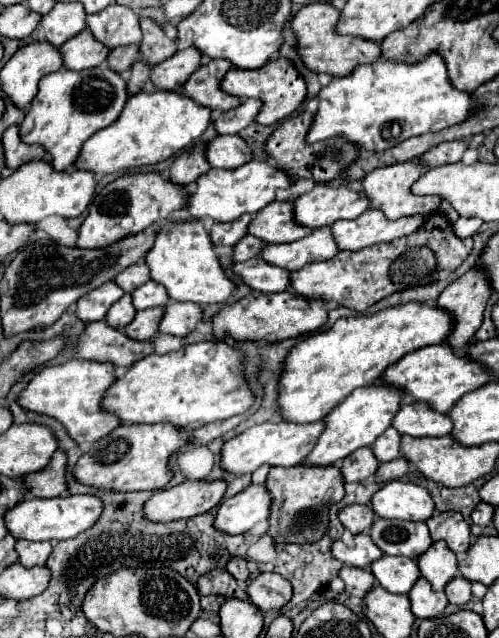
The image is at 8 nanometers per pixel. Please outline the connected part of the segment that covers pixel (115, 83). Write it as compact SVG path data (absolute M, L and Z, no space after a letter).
M107 66L87 68L83 72L59 68L39 82L39 92L31 102L31 110L25 116L19 134L27 144L43 144L55 170L71 170L83 142L97 130L111 126L119 118L127 98L127 82Z

